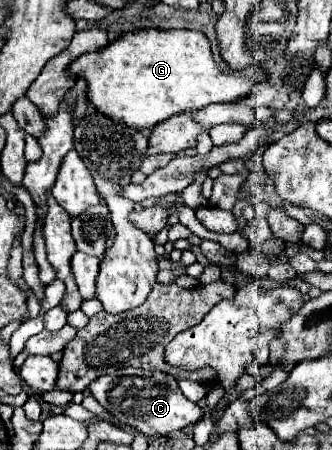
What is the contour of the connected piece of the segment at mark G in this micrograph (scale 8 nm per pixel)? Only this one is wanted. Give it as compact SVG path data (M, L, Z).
M152 28L122 34L104 48L78 56L70 64L70 72L74 78L86 80L86 98L100 114L136 130L154 128L174 114L208 104L236 102L252 94L256 82L266 80L264 72L222 74L202 32Z

